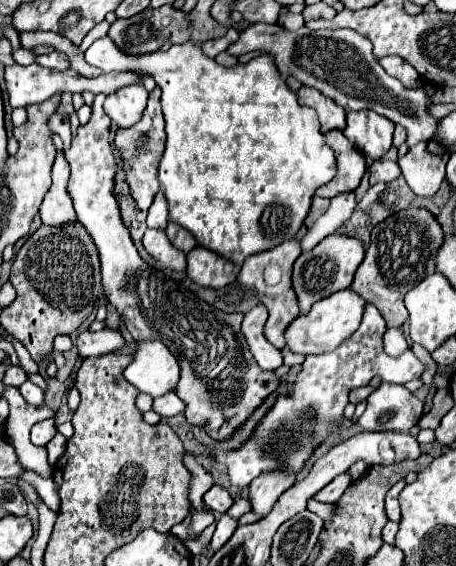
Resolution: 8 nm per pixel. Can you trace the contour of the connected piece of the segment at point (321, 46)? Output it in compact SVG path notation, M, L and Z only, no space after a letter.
M253 23L247 27L235 43L229 45L229 55L243 55L249 51L263 51L273 55L275 65L283 79L295 77L303 85L319 89L323 95L345 107L347 111L357 109L373 109L379 115L389 117L393 123L403 125L407 129L407 145L413 147L423 139L433 139L437 121L427 113L429 99L423 89L405 89L395 77L391 77L373 57L371 43L363 35L353 29L337 29L337 31L313 31L309 27L301 27L291 33L281 25L265 25Z

